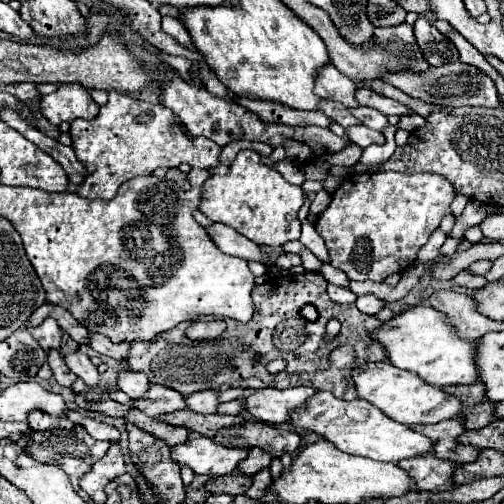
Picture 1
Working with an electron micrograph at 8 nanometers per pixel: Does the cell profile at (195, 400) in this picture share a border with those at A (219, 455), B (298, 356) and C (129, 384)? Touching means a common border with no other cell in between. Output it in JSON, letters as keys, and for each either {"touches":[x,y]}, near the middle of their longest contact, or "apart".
{"A":"apart","B":{"touches":[201,390]},"C":"apart"}

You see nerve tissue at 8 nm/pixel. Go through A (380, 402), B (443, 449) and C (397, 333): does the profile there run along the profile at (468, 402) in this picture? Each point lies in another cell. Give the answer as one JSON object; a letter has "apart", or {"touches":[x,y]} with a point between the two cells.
{"A":{"touches":[455,397]},"B":{"touches":[462,423]},"C":{"touches":[459,384]}}

